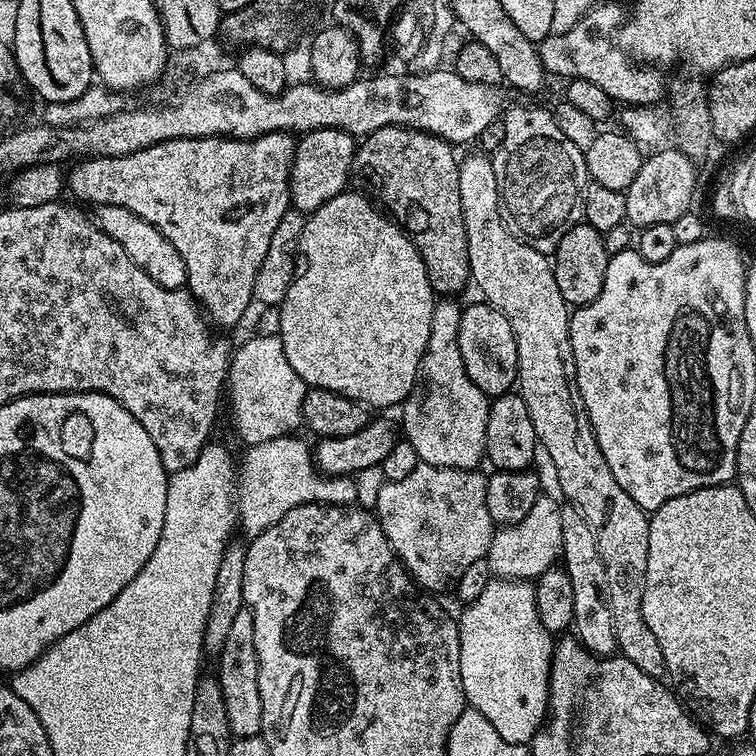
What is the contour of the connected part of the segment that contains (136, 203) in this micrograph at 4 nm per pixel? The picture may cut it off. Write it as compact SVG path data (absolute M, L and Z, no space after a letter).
M271 132L253 140L234 140L230 136L167 140L121 156L81 159L71 165L66 188L78 199L89 200L92 206L122 206L162 230L162 234L174 242L178 254L182 254L182 262L186 262L187 291L217 329L232 328L247 314L248 307L253 307L258 266L262 266L266 258L270 238L278 222L282 222L282 214L290 210L296 141L297 137L291 132Z

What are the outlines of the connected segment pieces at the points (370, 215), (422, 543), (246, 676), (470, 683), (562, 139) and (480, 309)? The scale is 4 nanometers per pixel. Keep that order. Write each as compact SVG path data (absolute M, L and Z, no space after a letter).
M345 190L338 193L334 198L330 198L330 202L318 206L318 210L311 212L305 219L298 253L302 267L292 279L292 285L286 294L286 298L278 305L280 312L278 335L282 342L282 350L286 350L286 358L290 361L290 366L294 366L294 374L298 374L298 378L302 378L309 389L325 388L331 392L337 392L340 396L348 396L351 400L358 400L372 410L388 408L391 404L400 406L407 400L408 395L412 393L412 389L418 383L420 362L424 358L426 342L430 338L430 318L434 318L434 306L438 296L432 290L432 283L428 277L426 266L407 232L395 220L385 215L363 191L352 191Z
M421 462L414 474L406 474L406 478L397 480L385 480L382 490L378 490L374 515L380 521L400 563L407 568L409 576L421 589L432 594L440 594L436 592L443 588L451 589L462 578L462 574L466 574L471 564L487 557L494 531L490 510L486 510L487 481L488 476L480 473L480 470L439 468Z
M245 606L238 610L238 615L230 626L230 634L226 637L226 646L222 646L220 651L218 663L218 679L233 737L261 735L262 697L258 695L258 650L254 650L254 618L251 608Z
M489 579L486 590L482 590L482 594L478 594L478 598L474 603L467 605L463 610L464 613L459 613L458 623L460 626L460 681L462 682L465 701L471 708L478 710L478 714L482 714L482 718L486 718L486 722L490 722L490 726L494 726L494 730L498 730L498 734L502 734L502 738L506 738L506 742L531 745L536 732L544 724L548 715L548 679L550 678L554 647L553 633L548 632L546 626L539 621L533 585L527 580Z
M516 104L509 112L507 109L507 111L503 113L502 119L505 126L505 137L496 152L491 153L490 156L492 165L494 166L494 174L498 178L500 216L504 220L504 225L510 230L510 234L514 234L514 238L518 238L526 246L530 246L539 252L545 254L555 253L558 242L562 242L562 237L564 237L575 224L581 223L584 219L584 193L582 191L581 182L588 180L588 171L586 170L586 162L584 161L584 149L574 146L574 142L570 142L570 138L566 138L566 134L562 134L562 130L558 130L556 117L549 109L547 112L544 108L531 108L528 104Z
M487 302L472 304L462 311L462 322L458 324L458 350L462 350L462 362L466 366L466 374L478 390L482 390L485 396L495 398L513 391L518 377L518 346L514 342L514 330L506 318L506 314L499 312L494 305Z

